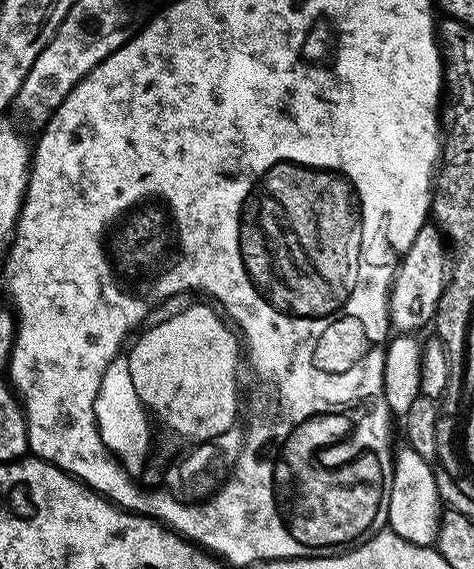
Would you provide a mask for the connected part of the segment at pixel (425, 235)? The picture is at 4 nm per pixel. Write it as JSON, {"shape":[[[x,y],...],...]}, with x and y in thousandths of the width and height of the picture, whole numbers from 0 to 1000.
{"shape":[[[899,394],[882,408],[882,415],[873,415],[827,489],[827,506],[819,511],[819,562],[825,578],[844,587],[869,587],[886,583],[878,580],[890,578],[901,566],[905,571],[918,561],[920,536],[947,487],[949,453],[941,445],[932,413],[918,395]]]}

